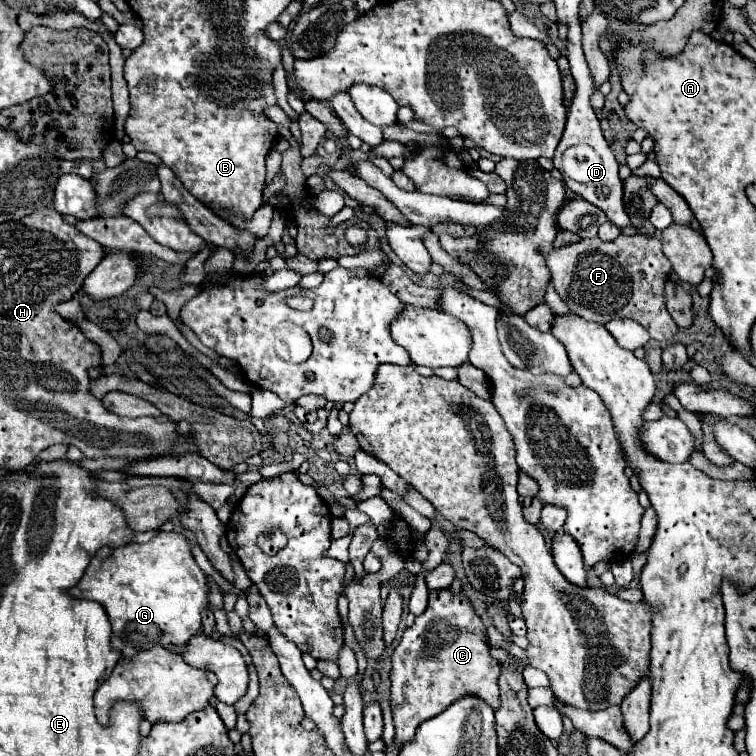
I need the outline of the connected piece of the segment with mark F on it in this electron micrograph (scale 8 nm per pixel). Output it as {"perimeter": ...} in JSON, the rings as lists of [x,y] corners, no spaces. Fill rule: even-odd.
{"perimeter":[[[620,235],[616,241],[604,243],[602,239],[580,239],[578,243],[552,249],[546,253],[546,267],[550,267],[550,277],[554,283],[554,289],[558,291],[560,299],[570,307],[572,313],[584,317],[586,321],[594,323],[606,323],[612,319],[634,319],[638,321],[652,339],[656,341],[672,341],[672,337],[678,333],[678,325],[670,317],[670,313],[664,307],[664,281],[668,279],[672,267],[662,251],[662,241],[656,237],[644,237],[644,235]]]}

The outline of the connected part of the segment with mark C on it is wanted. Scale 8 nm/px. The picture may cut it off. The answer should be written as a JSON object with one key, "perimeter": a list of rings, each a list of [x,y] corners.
{"perimeter":[[[448,589],[430,593],[428,609],[404,631],[392,655],[390,701],[398,751],[412,743],[416,727],[424,719],[438,715],[462,695],[480,695],[496,709],[500,705],[498,673],[500,665],[488,653],[486,627],[468,599],[464,595],[452,595]]]}

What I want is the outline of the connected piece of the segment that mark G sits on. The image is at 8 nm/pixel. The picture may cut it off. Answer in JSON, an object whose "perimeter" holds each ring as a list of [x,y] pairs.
{"perimeter":[[[160,531],[148,543],[128,543],[116,549],[100,549],[90,561],[80,583],[70,589],[72,597],[98,601],[106,609],[112,623],[112,647],[124,657],[134,657],[138,651],[150,649],[156,643],[166,649],[182,645],[190,641],[190,637],[198,635],[202,629],[202,613],[208,609],[208,593],[208,579],[194,561],[190,541],[176,531]]]}

